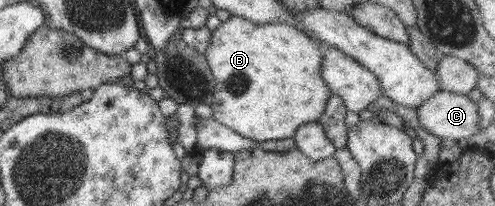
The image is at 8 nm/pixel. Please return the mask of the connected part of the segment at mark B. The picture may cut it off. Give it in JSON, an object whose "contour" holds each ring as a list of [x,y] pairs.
{"contour":[[[232,16],[211,32],[211,44],[204,54],[215,80],[212,118],[255,142],[293,138],[301,124],[316,122],[331,96],[321,75],[322,54],[321,44],[296,27],[286,23],[255,24]]]}

